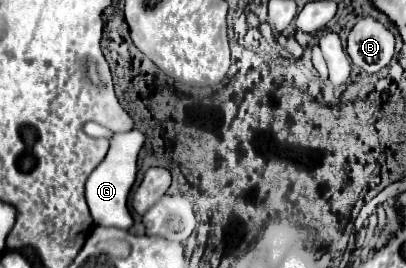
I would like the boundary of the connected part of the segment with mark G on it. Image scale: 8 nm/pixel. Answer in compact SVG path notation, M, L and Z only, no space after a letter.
M132 129L128 133L118 133L112 137L112 145L108 149L108 155L104 161L90 173L84 185L86 203L90 209L90 215L94 219L94 225L98 227L118 227L118 229L130 229L132 215L128 211L128 193L136 181L138 171L138 153L144 145L146 137L138 129Z

